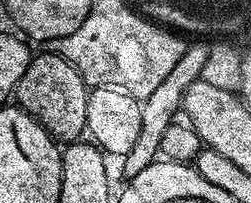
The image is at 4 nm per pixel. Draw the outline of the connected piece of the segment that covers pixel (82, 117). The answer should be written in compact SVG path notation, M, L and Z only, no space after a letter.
M38 52L31 57L28 72L20 76L16 102L50 133L51 138L69 144L79 141L86 129L87 93L86 81L72 64L64 61L60 55Z

